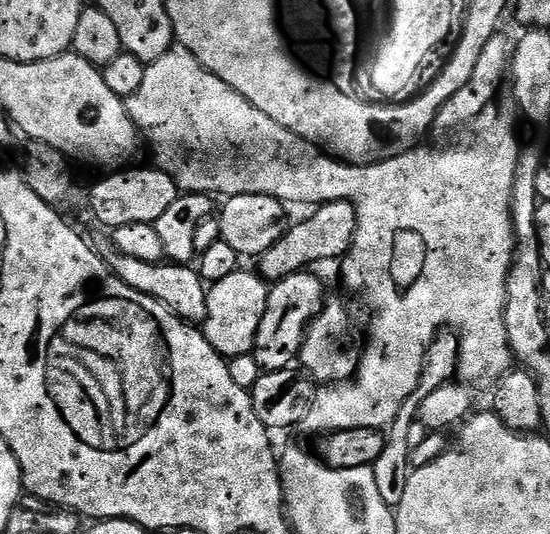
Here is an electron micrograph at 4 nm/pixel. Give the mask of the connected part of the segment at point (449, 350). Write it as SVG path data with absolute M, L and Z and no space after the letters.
M453 331L437 333L434 337L434 342L430 344L426 352L416 391L412 391L412 395L408 395L408 399L404 399L404 407L400 407L393 425L389 426L384 451L380 451L380 459L376 459L376 463L372 466L372 473L374 473L372 485L375 490L377 490L376 488L382 489L382 493L380 493L381 500L396 503L400 499L402 489L408 487L408 479L412 472L410 463L410 451L412 448L410 428L416 425L416 418L423 401L428 398L428 395L436 391L437 388L441 387L441 385L451 384L457 369L458 334Z

